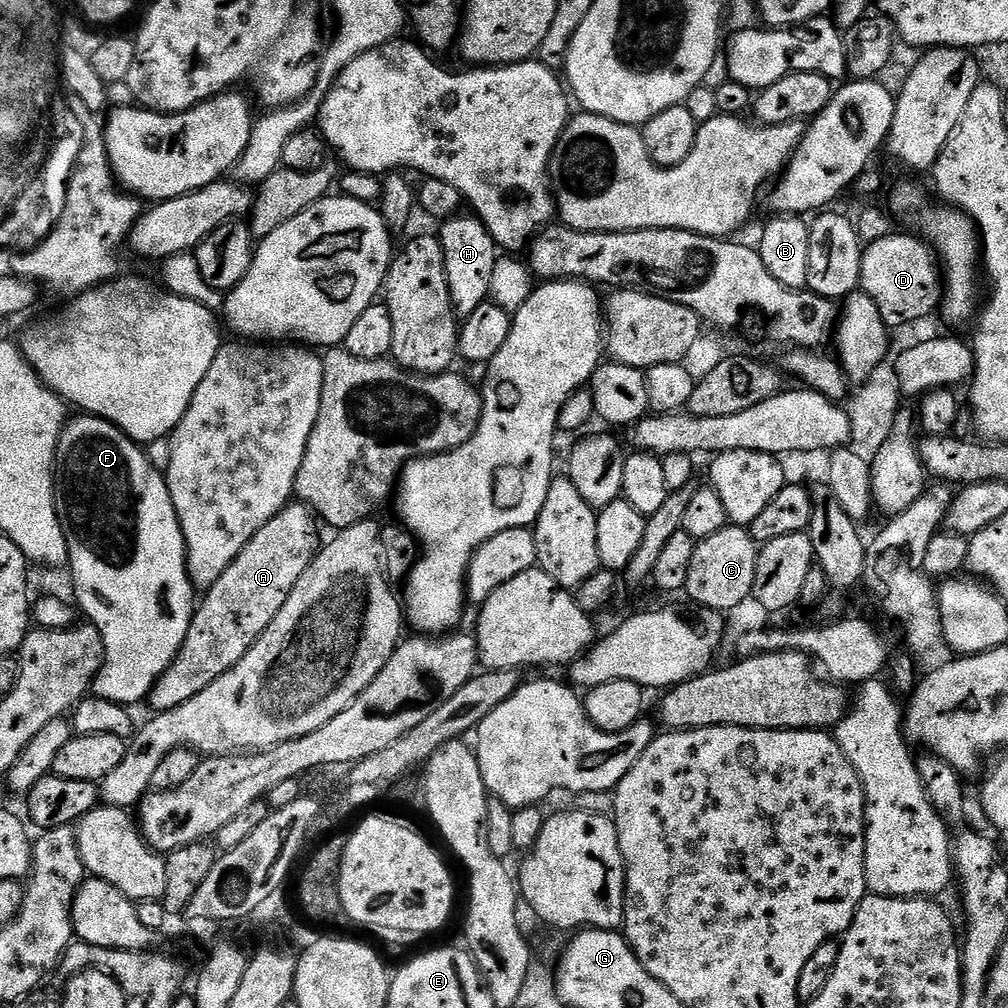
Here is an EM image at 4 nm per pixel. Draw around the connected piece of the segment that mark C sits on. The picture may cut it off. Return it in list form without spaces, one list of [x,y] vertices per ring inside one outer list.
[[[729,526],[718,530],[718,534],[710,534],[710,538],[697,543],[694,558],[690,558],[690,574],[684,583],[686,593],[704,608],[728,612],[752,596],[759,557],[760,548],[747,527]]]

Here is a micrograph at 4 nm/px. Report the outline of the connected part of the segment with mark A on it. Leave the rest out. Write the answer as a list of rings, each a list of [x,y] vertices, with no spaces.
[[[290,502],[281,512],[274,514],[274,518],[270,518],[262,526],[262,530],[258,530],[250,538],[250,542],[246,542],[242,552],[230,562],[226,574],[222,574],[222,578],[218,578],[218,582],[214,582],[214,586],[203,593],[204,601],[195,605],[190,630],[178,654],[148,694],[146,704],[147,707],[152,707],[153,713],[182,706],[182,702],[194,698],[194,694],[206,690],[210,682],[222,678],[222,674],[242,662],[245,654],[256,645],[256,639],[268,629],[270,622],[274,622],[278,610],[282,610],[286,598],[290,598],[290,590],[294,590],[306,566],[310,566],[310,562],[316,559],[318,545],[321,543],[320,536],[316,533],[316,524],[318,525],[317,517],[307,504]]]

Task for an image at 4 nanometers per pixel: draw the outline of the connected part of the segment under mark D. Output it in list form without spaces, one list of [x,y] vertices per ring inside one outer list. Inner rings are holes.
[[[891,234],[878,238],[863,249],[860,257],[860,287],[872,301],[871,307],[880,313],[889,329],[904,328],[924,320],[942,304],[942,284],[933,253],[919,235]]]

